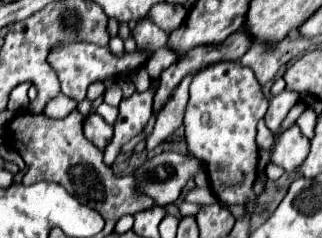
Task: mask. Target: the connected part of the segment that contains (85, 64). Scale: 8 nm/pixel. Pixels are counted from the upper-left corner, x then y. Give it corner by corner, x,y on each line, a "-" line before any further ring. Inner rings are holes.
92,43
64,45
64,47
58,47
56,51
50,51
50,55
48,56
50,66
56,71
56,75
60,79
62,93
66,97
76,99
78,103
86,97
86,89
88,89
90,83
94,83
94,81
106,81
108,77
120,79
124,73
132,75
142,65
146,65
148,59
150,59
150,53
142,51
142,49
138,49
134,53
124,53
122,57
116,57
108,47
98,47
98,45
92,45

